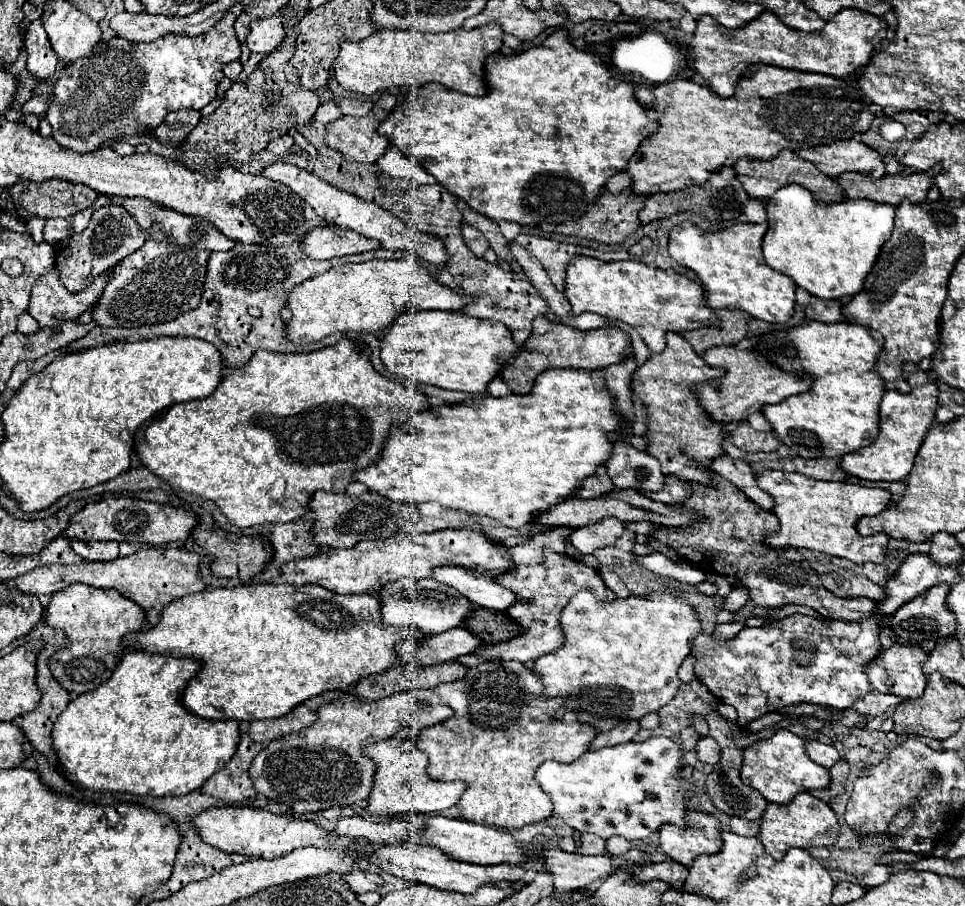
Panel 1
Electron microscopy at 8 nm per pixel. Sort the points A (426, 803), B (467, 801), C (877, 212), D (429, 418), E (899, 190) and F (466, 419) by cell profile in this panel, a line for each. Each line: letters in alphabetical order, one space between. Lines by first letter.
A
B
C
D F
E

